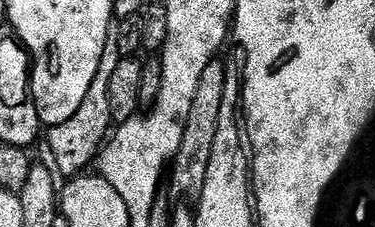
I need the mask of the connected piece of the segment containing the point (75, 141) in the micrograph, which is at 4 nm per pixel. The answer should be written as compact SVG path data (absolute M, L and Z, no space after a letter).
M110 37L102 51L98 77L94 79L94 85L91 87L89 98L82 103L80 109L78 109L77 113L74 113L73 117L70 117L69 121L47 130L48 149L53 159L51 162L61 176L64 174L64 177L74 177L81 174L87 168L85 166L87 164L89 166L95 160L100 147L103 146L106 136L112 127L109 101L106 96L108 94L110 76L114 73L115 66L118 65L120 58L117 41L114 37Z

